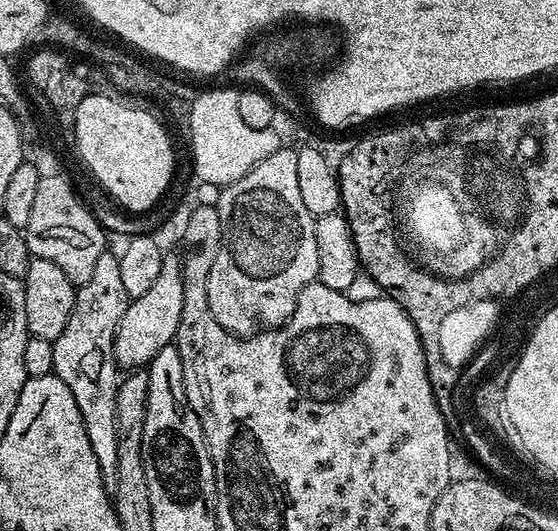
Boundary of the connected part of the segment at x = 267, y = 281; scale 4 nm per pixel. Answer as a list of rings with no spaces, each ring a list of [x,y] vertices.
[[[295,148],[274,151],[258,163],[233,185],[220,191],[220,222],[222,239],[216,246],[214,267],[208,276],[208,306],[226,331],[237,337],[255,337],[268,329],[285,325],[298,303],[298,295],[318,278],[318,239],[314,239],[316,218],[306,211],[302,203],[302,190],[298,187],[298,155]]]

